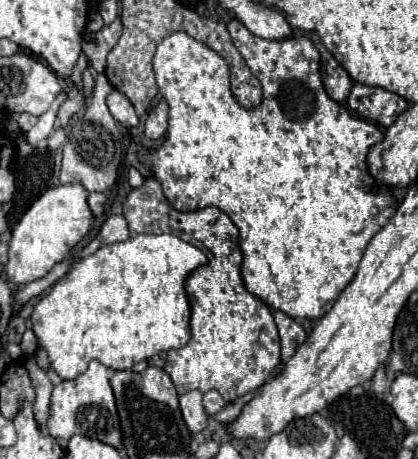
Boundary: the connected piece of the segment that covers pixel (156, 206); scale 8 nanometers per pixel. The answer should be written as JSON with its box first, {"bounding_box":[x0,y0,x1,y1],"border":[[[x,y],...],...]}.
{"bounding_box":[123,177,279,403],"border":[[[147,177],[139,189],[131,189],[123,203],[123,217],[133,235],[157,235],[159,231],[167,231],[195,245],[207,257],[207,263],[193,269],[185,281],[191,305],[191,339],[185,347],[167,351],[165,371],[173,379],[177,393],[183,395],[191,389],[205,393],[217,389],[223,399],[231,403],[235,397],[255,391],[269,381],[279,367],[277,325],[271,307],[245,289],[241,279],[243,257],[239,253],[239,231],[231,219],[217,207],[189,213],[177,211],[169,205],[161,183],[155,177]]]}

